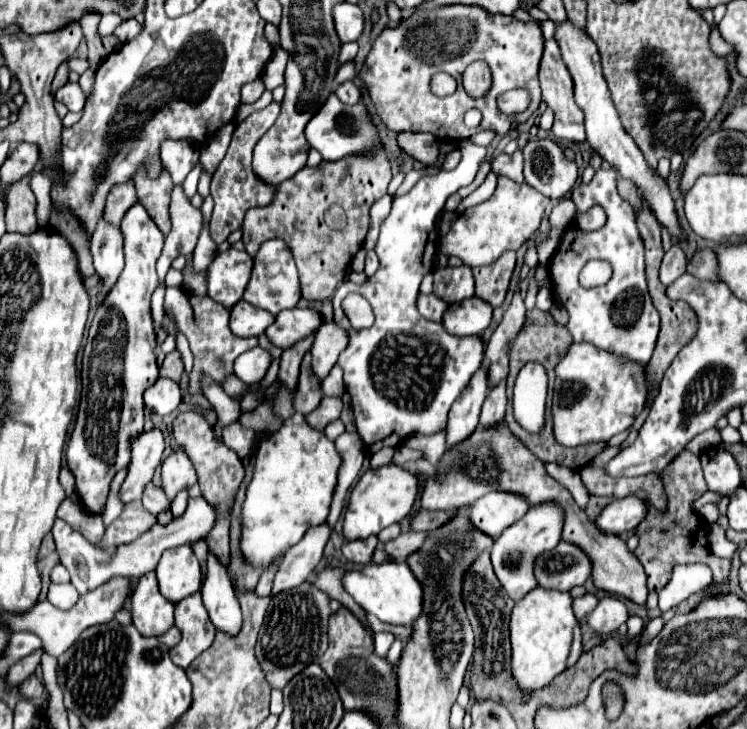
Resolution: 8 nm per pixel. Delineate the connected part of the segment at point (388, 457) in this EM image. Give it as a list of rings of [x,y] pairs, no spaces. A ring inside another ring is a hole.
[[[391,447],[382,448],[378,452],[376,452],[373,456],[371,455],[370,467],[379,468],[380,466],[384,466],[392,462],[394,453],[395,453],[394,448]]]

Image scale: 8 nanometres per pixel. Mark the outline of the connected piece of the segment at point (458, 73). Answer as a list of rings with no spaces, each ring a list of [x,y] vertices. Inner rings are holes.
[[[450,4],[436,8],[414,8],[414,12],[398,22],[398,26],[386,26],[368,52],[360,80],[366,84],[370,100],[380,120],[394,132],[430,132],[442,142],[458,144],[456,140],[468,140],[476,132],[494,130],[504,136],[512,128],[508,114],[498,110],[496,98],[512,88],[526,88],[530,92],[530,106],[522,114],[514,114],[514,122],[526,122],[540,104],[540,86],[536,82],[540,50],[544,38],[536,24],[520,22],[514,16],[490,14],[480,6]],[[484,60],[494,78],[494,88],[484,98],[470,98],[462,86],[462,72],[468,64]],[[446,72],[456,78],[458,88],[452,96],[436,96],[430,90],[434,74]],[[470,108],[482,112],[478,128],[466,128],[462,118]]]

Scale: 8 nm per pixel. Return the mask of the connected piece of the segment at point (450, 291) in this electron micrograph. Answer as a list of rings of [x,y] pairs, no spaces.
[[[468,266],[434,270],[434,294],[448,304],[474,296],[474,278]]]

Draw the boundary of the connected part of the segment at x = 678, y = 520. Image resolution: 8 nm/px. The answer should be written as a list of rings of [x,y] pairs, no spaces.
[[[682,450],[680,458],[672,460],[660,472],[660,478],[662,478],[666,494],[668,494],[668,510],[666,510],[666,514],[660,514],[652,506],[648,506],[646,518],[636,528],[636,532],[640,534],[640,544],[634,550],[634,556],[644,566],[644,572],[648,576],[648,590],[658,592],[660,586],[664,586],[670,580],[670,572],[672,572],[674,564],[690,564],[690,562],[706,562],[714,570],[714,582],[724,582],[728,578],[730,560],[716,558],[710,552],[710,546],[706,540],[708,524],[698,514],[694,514],[690,508],[692,500],[696,500],[698,496],[702,496],[708,490],[704,476],[702,476],[700,458],[688,450]]]

